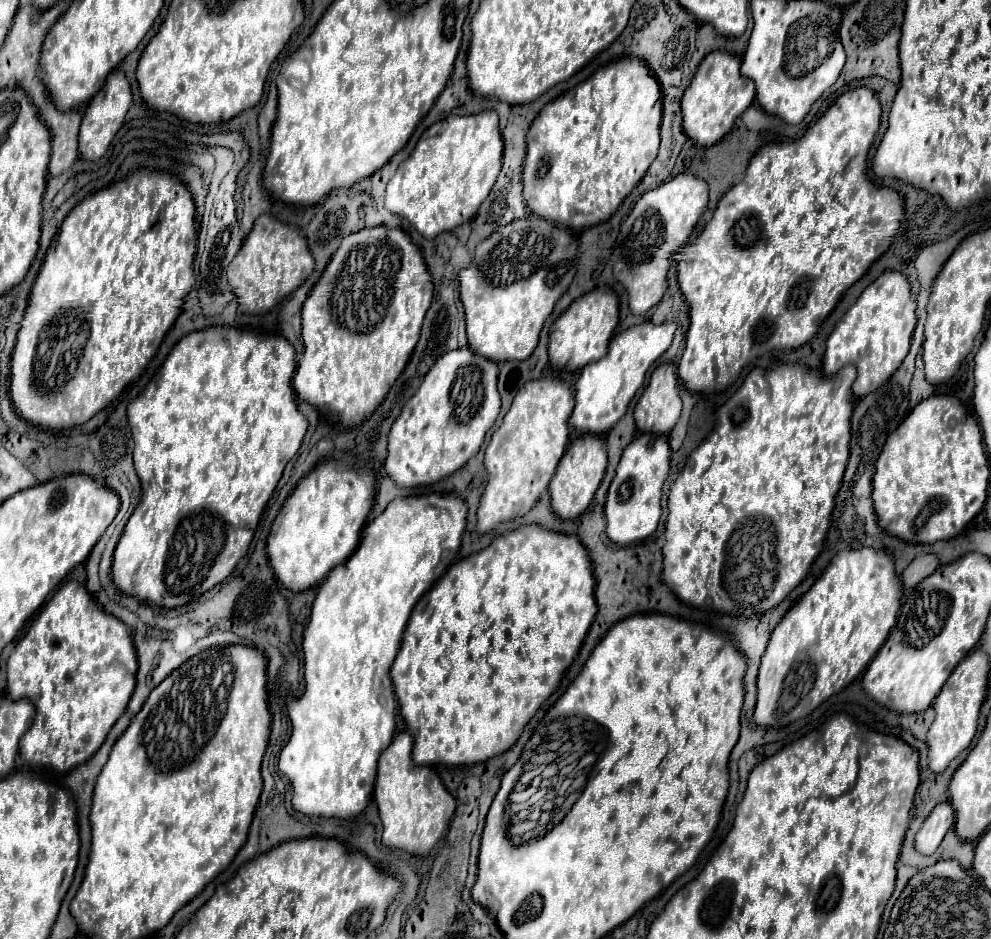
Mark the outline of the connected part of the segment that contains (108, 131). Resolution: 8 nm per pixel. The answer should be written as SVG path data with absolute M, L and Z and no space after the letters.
M114 70L108 76L104 88L90 100L90 104L88 104L86 112L84 112L82 126L80 126L80 136L78 136L78 152L80 152L80 158L90 160L90 162L96 162L96 160L100 160L106 154L106 150L108 150L114 134L124 124L124 116L126 116L130 104L132 104L130 84L128 84L126 76L120 70Z

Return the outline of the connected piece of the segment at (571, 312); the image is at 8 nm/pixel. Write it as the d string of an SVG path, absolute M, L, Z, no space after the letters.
M592 290L570 304L550 328L550 366L558 370L582 370L586 364L606 356L610 338L618 324L618 298L608 290Z

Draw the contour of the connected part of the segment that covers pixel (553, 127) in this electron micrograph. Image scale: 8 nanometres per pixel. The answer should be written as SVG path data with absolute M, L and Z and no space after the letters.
M622 58L600 68L584 84L548 102L528 130L528 152L522 168L524 200L532 214L566 230L584 230L606 222L636 188L658 154L662 122L662 90L646 62Z

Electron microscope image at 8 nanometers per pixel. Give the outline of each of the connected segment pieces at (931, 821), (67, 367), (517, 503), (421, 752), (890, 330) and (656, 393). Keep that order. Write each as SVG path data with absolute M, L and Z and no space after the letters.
M942 802L938 804L930 816L924 820L922 828L916 834L916 850L920 854L934 854L936 848L940 846L942 838L946 836L946 832L952 828L954 824L954 808L950 802Z
M138 170L124 178L122 182L116 182L108 188L102 188L82 200L62 222L52 248L48 248L48 256L38 272L38 278L32 286L28 308L22 320L22 328L18 332L18 340L12 352L12 366L10 366L10 398L20 418L44 428L44 430L60 430L60 428L72 428L86 424L94 414L98 414L102 408L106 408L112 400L120 396L120 392L142 374L142 370L148 366L148 362L158 352L160 342L164 340L166 332L174 324L174 320L180 314L180 308L184 304L184 296L194 286L194 274L192 274L192 262L196 254L196 222L194 222L194 202L192 194L186 188L186 184L166 172L152 172L152 170Z
M540 378L522 386L504 416L502 426L492 434L484 454L488 482L484 486L476 532L486 534L494 526L524 516L548 488L552 474L568 444L568 416L574 408L574 394L564 380Z
M538 524L522 526L518 530L512 530L496 540L492 544L476 554L470 554L468 558L458 560L448 568L448 572L428 590L412 610L412 616L408 620L408 628L402 638L402 646L398 650L398 656L392 664L390 676L394 684L394 694L400 704L400 714L408 726L410 736L414 738L412 748L412 760L416 764L448 764L448 766L460 766L460 764L476 764L486 762L498 754L504 754L508 748L514 746L518 736L522 734L524 726L530 722L530 718L536 714L536 710L548 700L548 696L556 690L564 670L574 662L584 636L596 616L596 598L594 598L594 586L596 578L592 572L592 562L588 558L586 548L580 544L576 536L560 534L546 530Z
M886 270L878 276L852 304L844 318L836 324L826 342L822 370L826 376L834 376L842 366L854 364L858 376L852 384L852 394L864 398L884 384L896 368L902 364L910 348L910 338L916 326L916 300L910 294L910 284L902 272Z
M660 364L648 386L644 388L636 408L634 420L640 434L666 436L678 422L682 402L678 396L678 378L672 364Z

